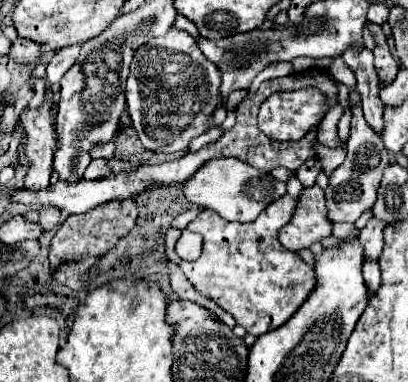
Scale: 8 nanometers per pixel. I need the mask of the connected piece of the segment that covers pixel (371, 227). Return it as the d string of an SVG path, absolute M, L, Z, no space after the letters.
M370 219L366 223L366 227L360 231L360 245L364 249L364 257L366 259L372 259L372 261L378 261L380 253L382 253L382 229L384 229L384 221L378 221L378 219Z

